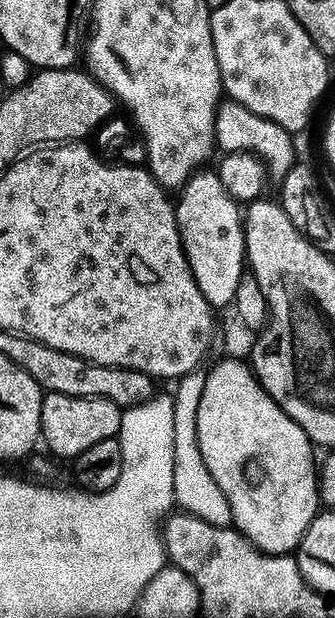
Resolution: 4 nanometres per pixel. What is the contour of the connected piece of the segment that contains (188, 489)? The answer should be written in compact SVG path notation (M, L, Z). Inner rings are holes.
M198 370L187 374L178 381L179 386L177 392L174 393L174 416L175 416L175 446L174 446L174 496L176 505L184 512L197 516L199 519L205 520L206 523L213 524L215 527L230 527L232 525L233 516L230 504L224 496L221 488L215 482L211 472L209 472L203 456L201 456L199 448L199 440L197 434L197 414L199 414L199 406L201 398L203 398L204 388L206 386L207 374Z

